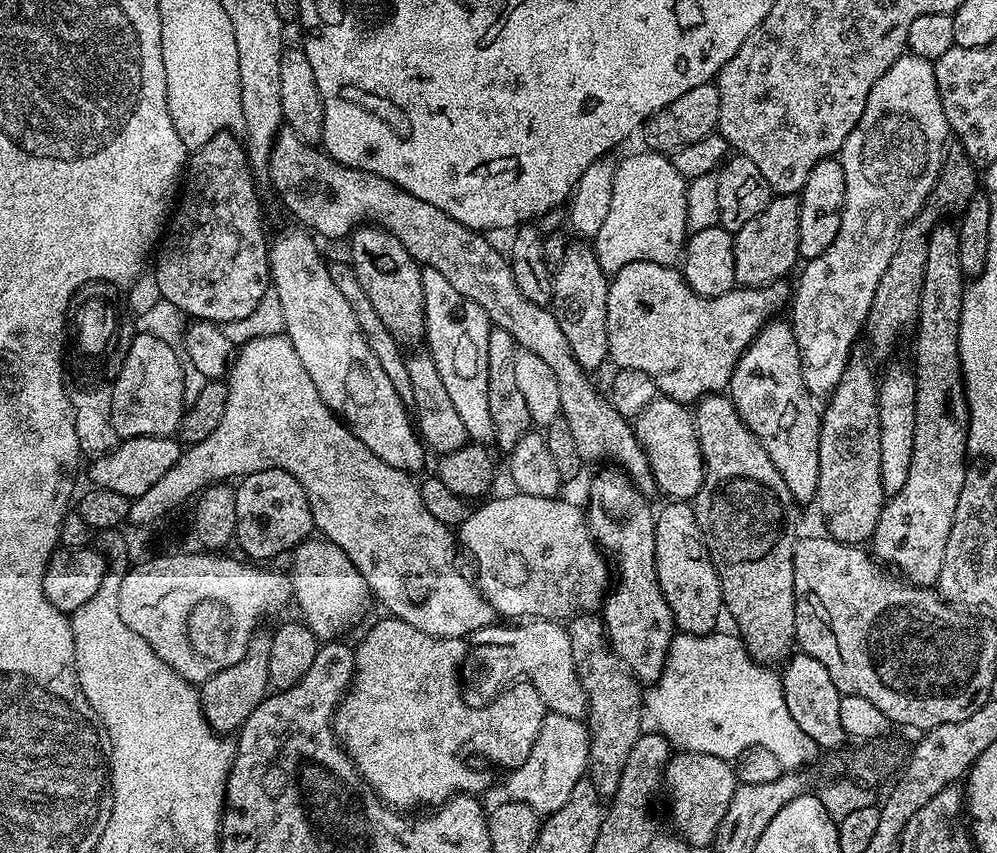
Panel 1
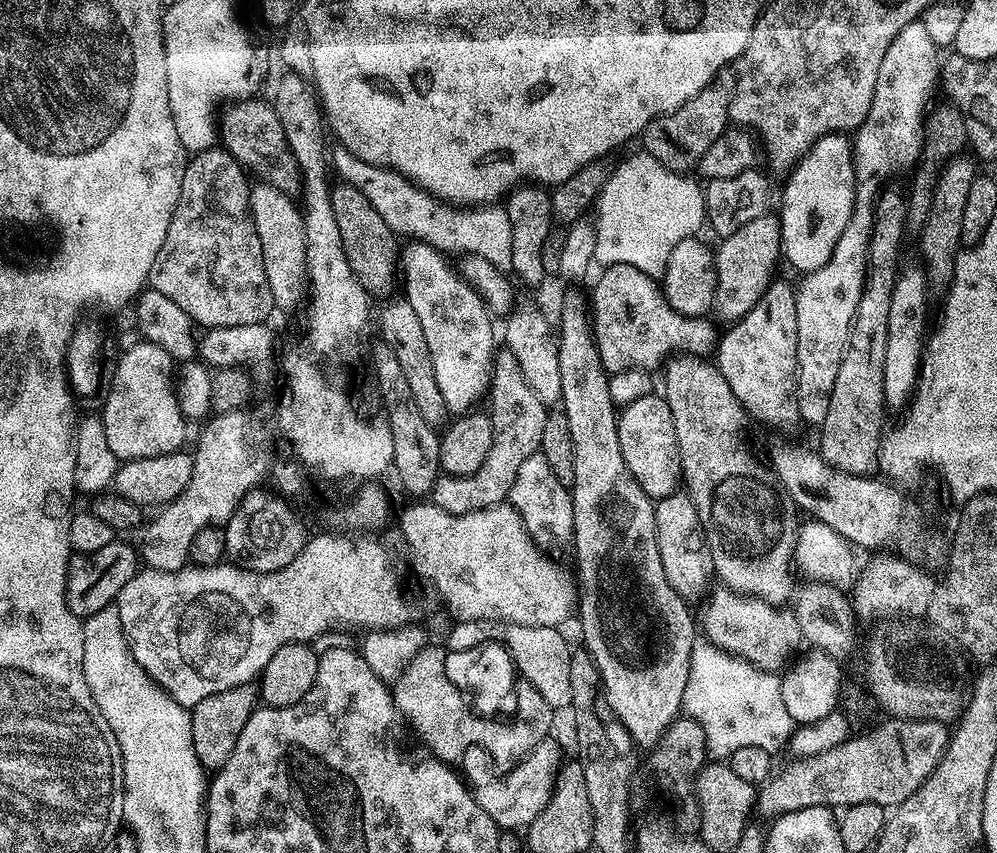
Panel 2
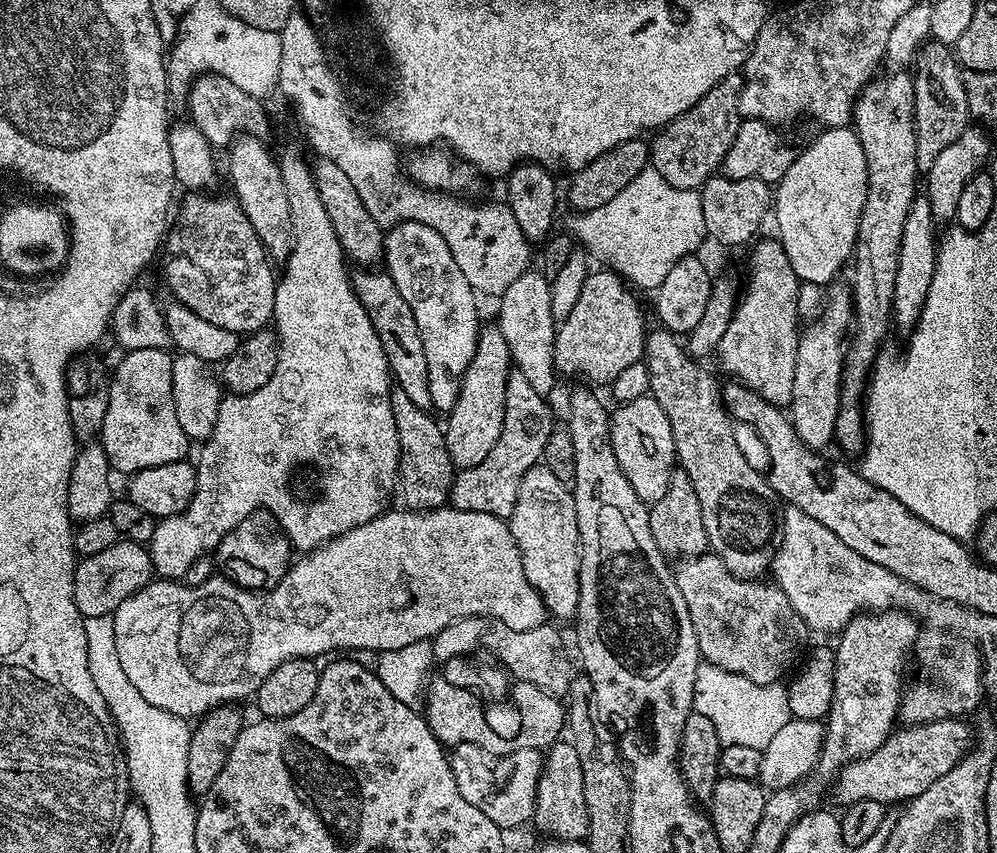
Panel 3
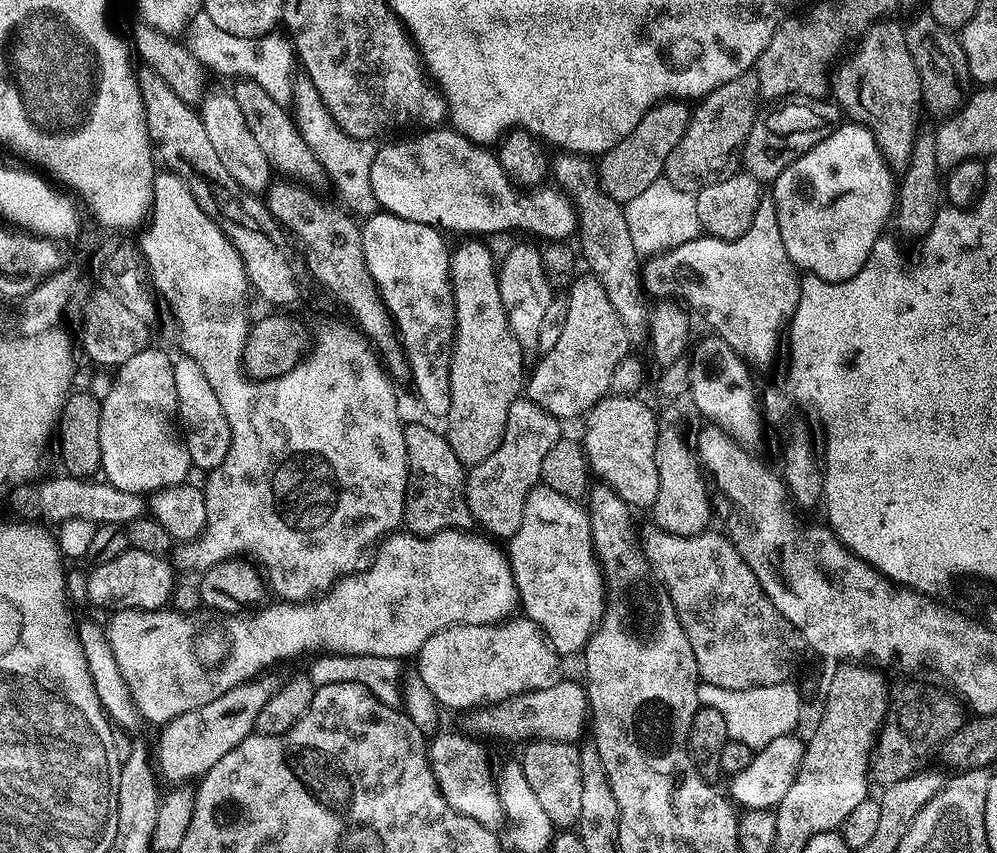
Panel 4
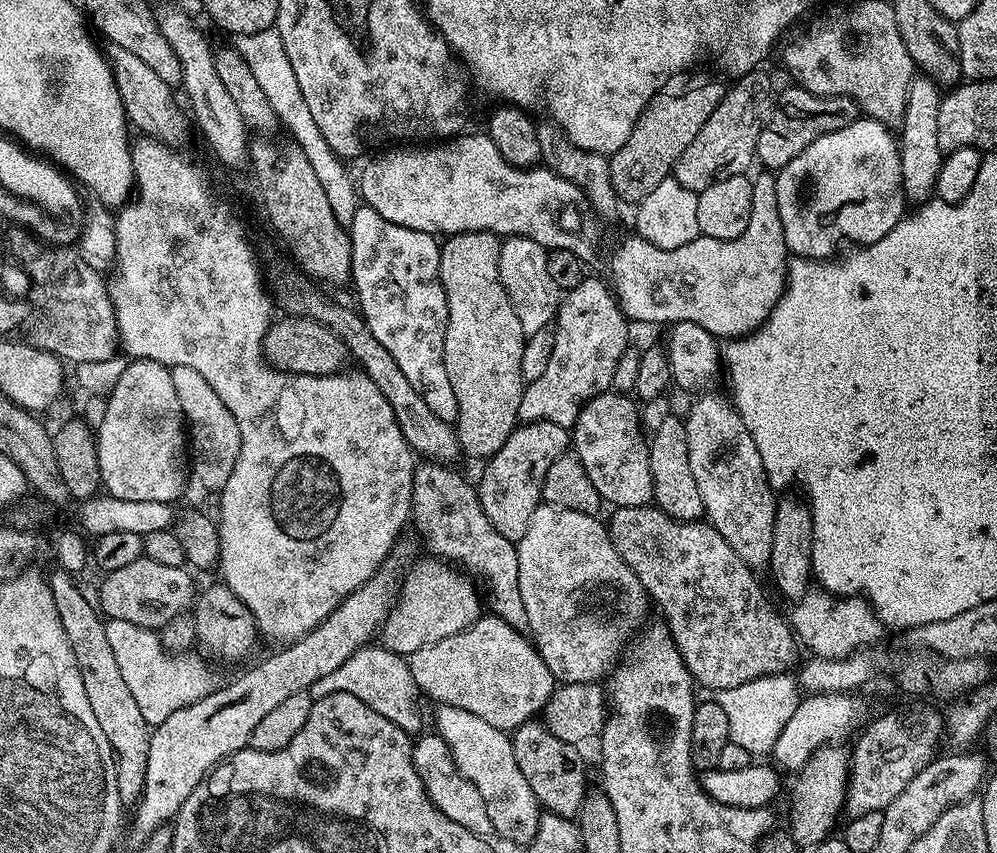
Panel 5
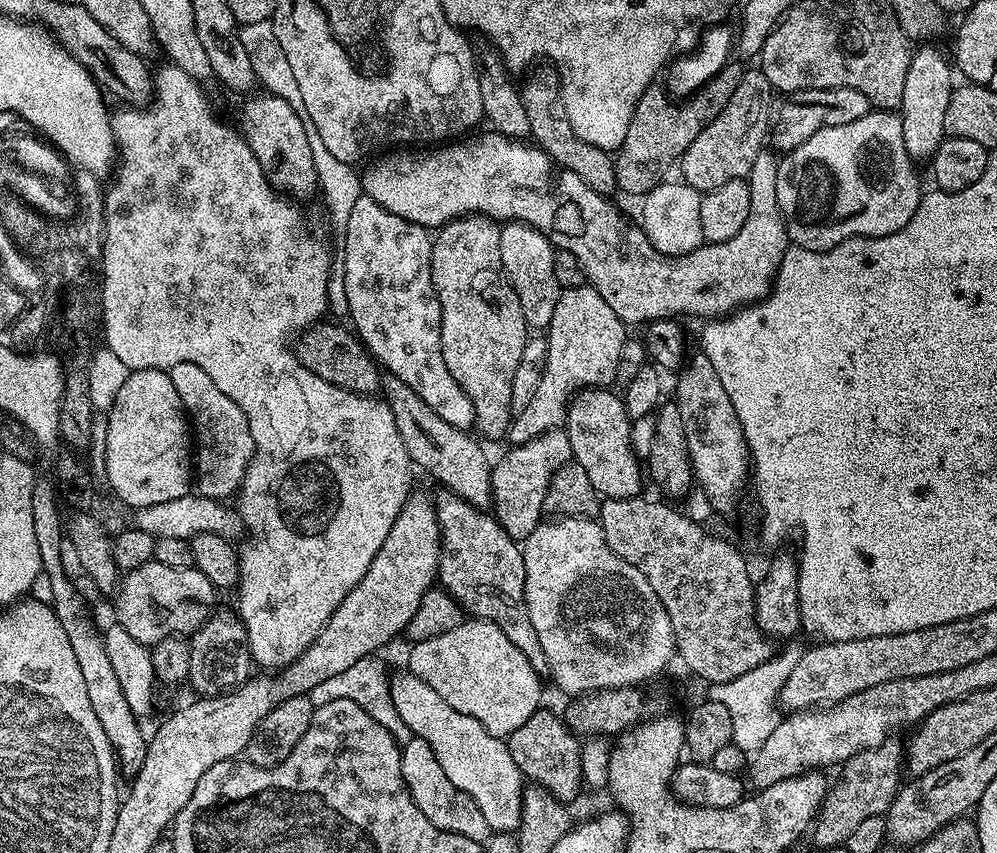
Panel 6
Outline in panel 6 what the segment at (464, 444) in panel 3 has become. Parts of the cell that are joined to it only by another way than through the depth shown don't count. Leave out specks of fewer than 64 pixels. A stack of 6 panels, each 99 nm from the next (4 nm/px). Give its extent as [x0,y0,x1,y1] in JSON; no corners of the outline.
[432,214,530,440]

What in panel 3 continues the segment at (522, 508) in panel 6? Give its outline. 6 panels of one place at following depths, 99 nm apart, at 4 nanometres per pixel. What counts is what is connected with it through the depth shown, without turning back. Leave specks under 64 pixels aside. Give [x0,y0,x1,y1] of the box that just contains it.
[451,371,554,518]

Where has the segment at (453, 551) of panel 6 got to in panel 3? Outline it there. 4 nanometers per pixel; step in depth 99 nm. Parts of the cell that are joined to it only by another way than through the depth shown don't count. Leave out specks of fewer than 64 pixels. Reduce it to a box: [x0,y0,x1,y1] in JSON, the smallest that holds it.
[391,387,454,512]

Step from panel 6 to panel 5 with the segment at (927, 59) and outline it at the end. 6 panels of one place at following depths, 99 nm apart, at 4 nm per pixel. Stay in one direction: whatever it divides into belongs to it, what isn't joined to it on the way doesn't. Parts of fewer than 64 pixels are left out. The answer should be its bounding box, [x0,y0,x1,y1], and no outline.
[898,75,945,206]

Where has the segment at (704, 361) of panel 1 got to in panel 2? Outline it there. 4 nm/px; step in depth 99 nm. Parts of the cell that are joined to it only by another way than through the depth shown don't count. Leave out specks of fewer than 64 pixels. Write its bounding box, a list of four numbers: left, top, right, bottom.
[590,264,718,374]

